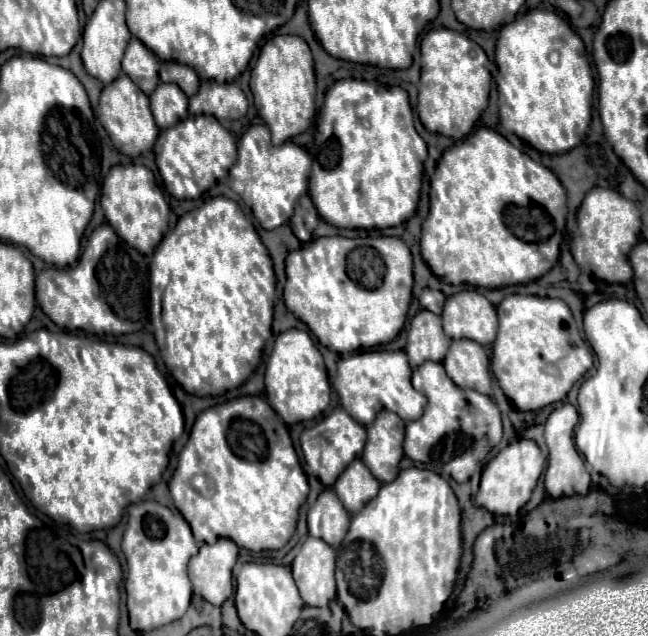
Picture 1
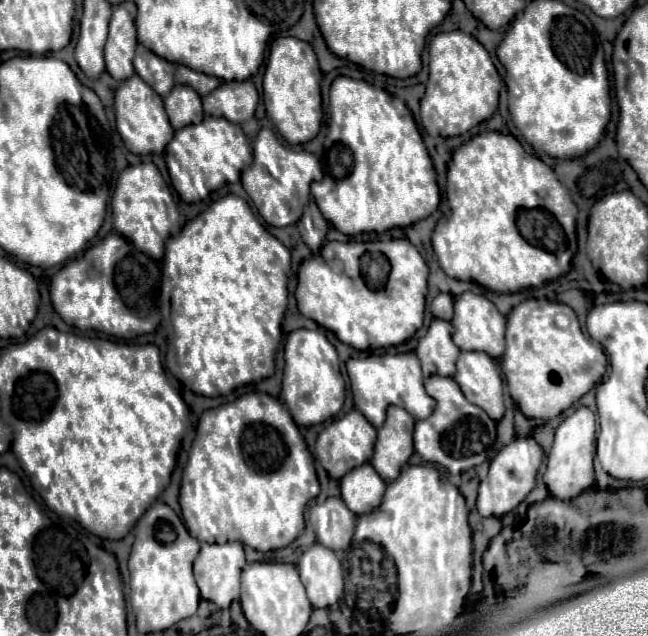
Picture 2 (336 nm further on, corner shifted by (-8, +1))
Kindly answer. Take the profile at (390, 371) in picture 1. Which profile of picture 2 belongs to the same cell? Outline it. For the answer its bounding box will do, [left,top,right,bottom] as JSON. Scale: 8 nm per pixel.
[347,353,435,429]

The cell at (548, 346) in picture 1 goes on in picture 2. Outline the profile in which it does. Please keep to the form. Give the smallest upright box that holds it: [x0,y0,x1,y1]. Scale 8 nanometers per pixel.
[503,299,607,417]

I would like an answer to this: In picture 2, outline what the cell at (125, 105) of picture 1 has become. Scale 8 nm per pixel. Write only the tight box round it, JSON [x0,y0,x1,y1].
[115,75,173,155]

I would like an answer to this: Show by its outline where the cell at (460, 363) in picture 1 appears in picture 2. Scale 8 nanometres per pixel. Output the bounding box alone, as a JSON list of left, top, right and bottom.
[453,351,503,421]

